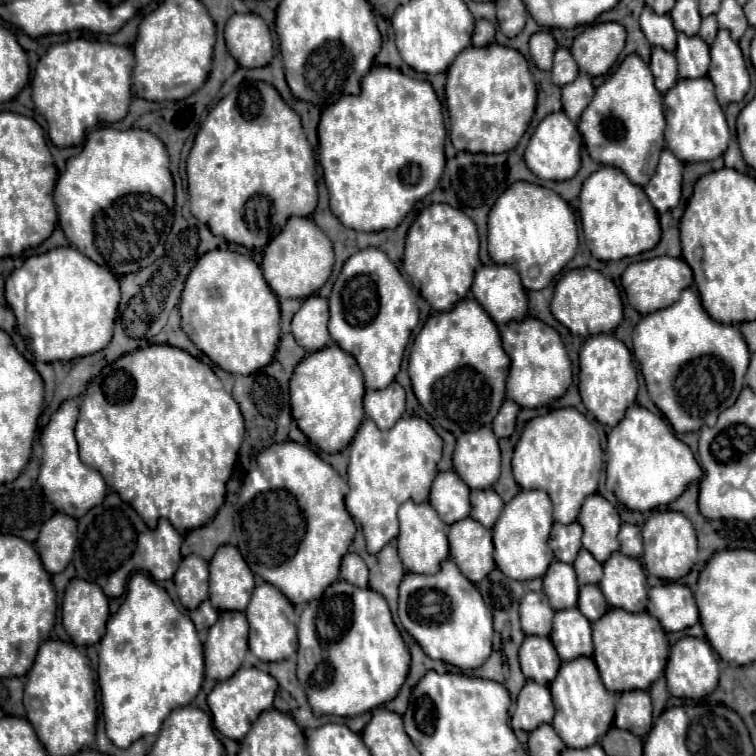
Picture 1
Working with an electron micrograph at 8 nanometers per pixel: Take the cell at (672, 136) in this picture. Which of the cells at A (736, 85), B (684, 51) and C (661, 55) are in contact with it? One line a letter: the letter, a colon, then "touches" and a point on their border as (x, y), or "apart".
A: touches (714, 91)
B: touches (692, 78)
C: touches (672, 86)

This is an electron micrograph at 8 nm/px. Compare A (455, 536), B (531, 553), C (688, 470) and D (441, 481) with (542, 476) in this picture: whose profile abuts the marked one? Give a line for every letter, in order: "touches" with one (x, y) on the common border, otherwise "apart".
A: apart
B: touches (549, 498)
C: touches (603, 463)
D: apart

